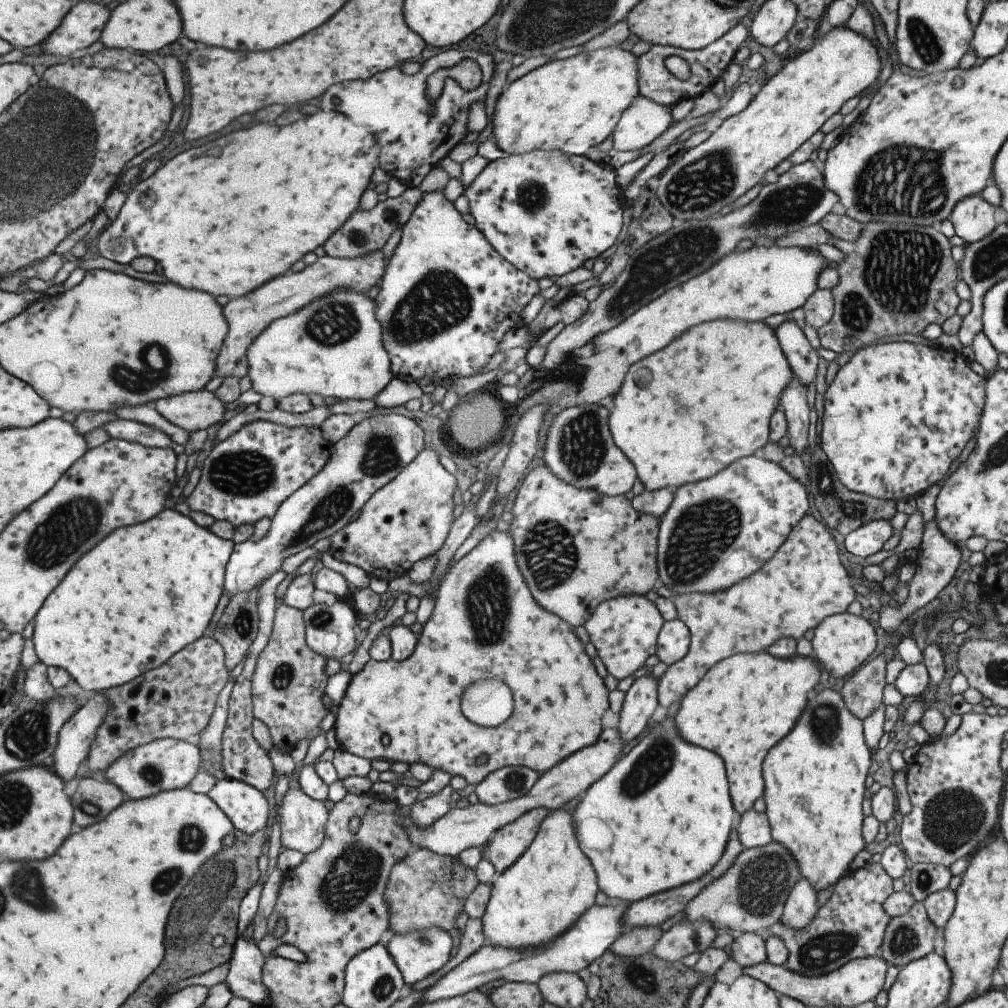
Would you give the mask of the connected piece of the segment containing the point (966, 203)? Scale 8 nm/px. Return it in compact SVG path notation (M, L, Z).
M979 195L968 196L963 200L959 200L959 202L953 206L947 219L953 226L954 234L959 236L959 238L967 244L981 240L995 228L995 218L993 218L994 210L995 207L992 204L987 204L985 200L981 200Z

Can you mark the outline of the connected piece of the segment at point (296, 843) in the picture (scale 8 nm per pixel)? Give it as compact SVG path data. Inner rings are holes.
M288 788L277 810L280 846L308 855L321 846L329 809L309 798L300 788Z

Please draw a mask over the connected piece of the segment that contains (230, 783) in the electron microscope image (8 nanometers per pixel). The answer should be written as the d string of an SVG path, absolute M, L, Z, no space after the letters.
M227 777L217 779L207 796L225 813L234 828L243 834L253 834L267 824L267 800L259 790L244 782Z

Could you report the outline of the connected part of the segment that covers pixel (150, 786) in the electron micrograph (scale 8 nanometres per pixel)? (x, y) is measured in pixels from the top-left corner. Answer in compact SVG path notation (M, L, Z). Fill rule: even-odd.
M165 738L152 740L119 756L105 770L104 775L107 781L119 788L125 798L137 800L157 792L185 788L200 770L200 754L195 741Z

